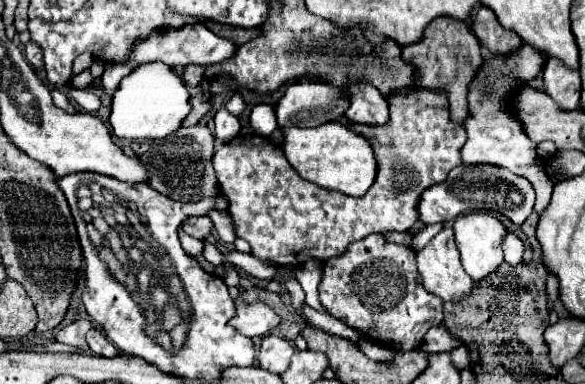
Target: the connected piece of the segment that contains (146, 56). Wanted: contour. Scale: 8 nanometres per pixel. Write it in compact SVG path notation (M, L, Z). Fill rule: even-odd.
M194 23L194 25L186 25L180 27L180 31L154 31L154 35L150 35L150 39L142 39L142 43L134 43L134 51L130 51L130 59L126 59L126 63L106 63L104 65L104 73L102 73L102 87L106 91L116 91L122 77L128 75L130 71L134 71L134 67L148 63L148 61L162 61L170 67L186 67L186 65L214 65L220 63L224 59L228 59L230 55L234 55L236 45L232 41L226 41L218 35L214 35L206 25L202 23Z

